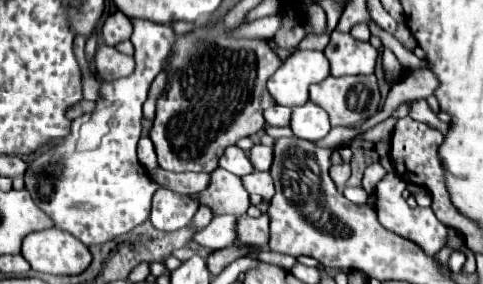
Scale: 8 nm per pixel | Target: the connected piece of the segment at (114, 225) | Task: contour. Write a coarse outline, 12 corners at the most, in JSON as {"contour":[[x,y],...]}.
{"contour":[[135,18],[135,72],[29,164],[25,188],[85,246],[145,222],[141,106],[171,26]]}

